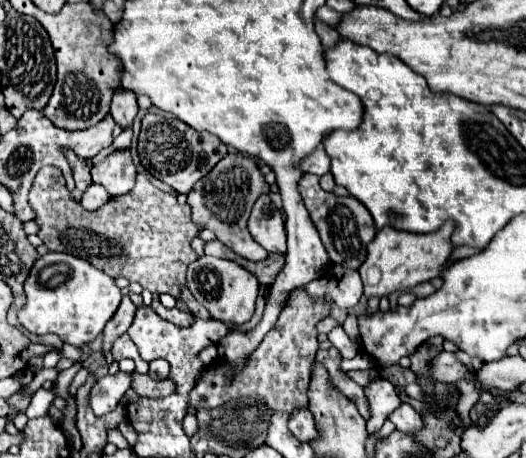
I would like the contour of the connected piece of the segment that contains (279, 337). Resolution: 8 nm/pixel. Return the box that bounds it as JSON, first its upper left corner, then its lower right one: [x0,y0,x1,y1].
[188,291,330,413]

